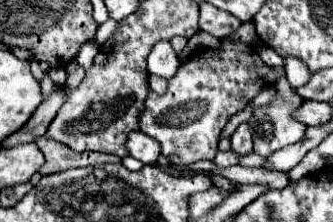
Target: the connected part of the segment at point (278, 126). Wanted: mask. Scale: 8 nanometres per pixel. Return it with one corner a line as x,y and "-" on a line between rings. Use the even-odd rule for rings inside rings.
279,79
279,85
275,85
275,89
277,89
277,97
271,103
253,109
253,115
247,121
247,125
249,125
251,133
253,133
253,151
257,155
261,155
261,157
267,157
267,155
271,155
273,151
277,151
281,147
297,143
299,139
303,139
303,133
307,129
303,123
293,119
293,113
299,109
303,99
291,89
289,81

